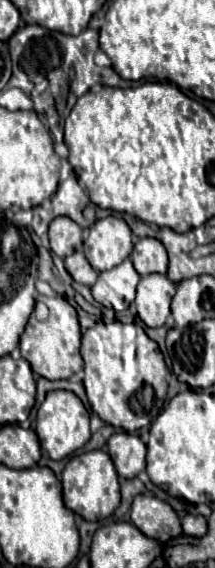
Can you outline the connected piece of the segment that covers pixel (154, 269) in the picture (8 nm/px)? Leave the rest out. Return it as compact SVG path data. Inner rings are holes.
M145 237L135 243L131 261L139 275L151 275L151 273L165 275L167 273L167 251L163 243L153 237Z

